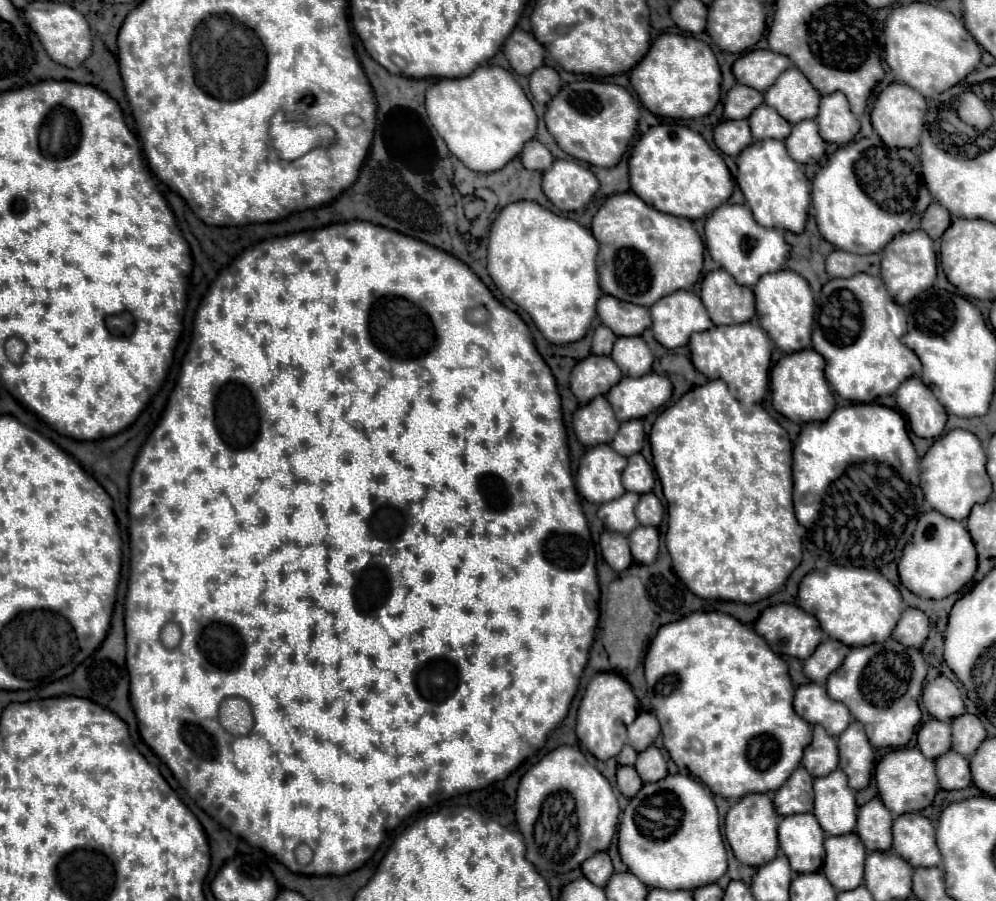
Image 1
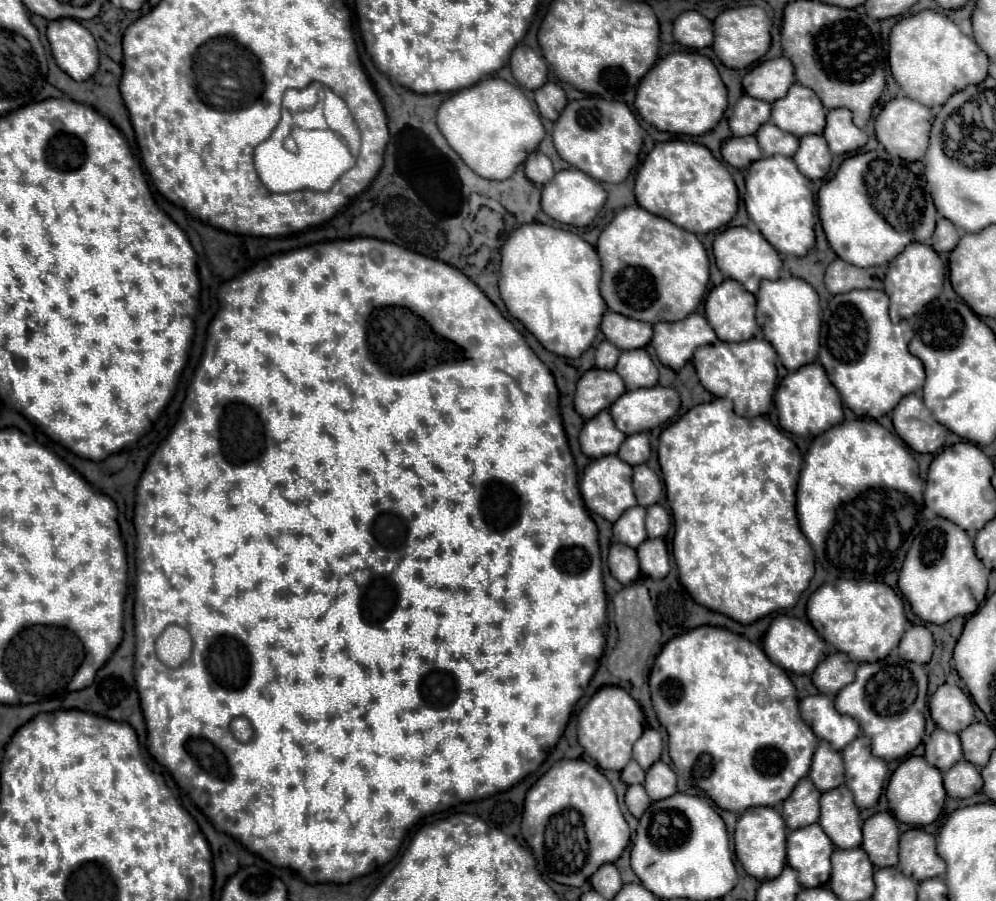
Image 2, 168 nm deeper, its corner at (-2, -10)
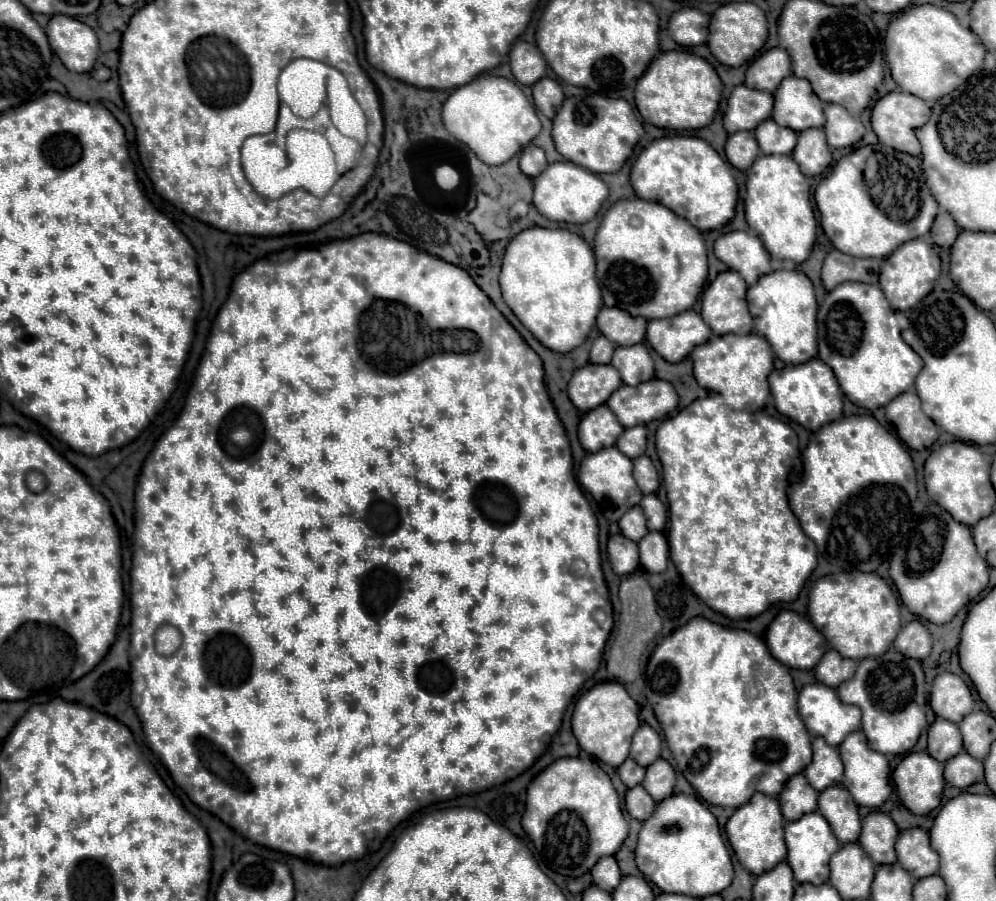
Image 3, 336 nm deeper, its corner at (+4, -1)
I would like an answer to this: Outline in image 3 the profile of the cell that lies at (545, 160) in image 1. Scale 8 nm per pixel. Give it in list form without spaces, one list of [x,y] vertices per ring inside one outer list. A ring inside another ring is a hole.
[[[528,145],[522,155],[520,155],[520,171],[528,177],[538,177],[544,169],[548,167],[548,161],[546,161],[546,153],[536,147],[536,145]]]

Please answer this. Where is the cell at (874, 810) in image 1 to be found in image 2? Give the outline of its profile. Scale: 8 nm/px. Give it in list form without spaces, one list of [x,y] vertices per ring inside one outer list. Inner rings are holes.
[[[878,812],[864,822],[862,850],[876,868],[898,864],[898,822],[890,812]]]

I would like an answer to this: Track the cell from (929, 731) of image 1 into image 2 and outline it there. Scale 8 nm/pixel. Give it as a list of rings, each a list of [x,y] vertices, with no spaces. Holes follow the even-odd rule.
[[[936,728],[932,736],[926,740],[924,758],[928,760],[928,764],[934,764],[942,772],[952,768],[958,760],[962,760],[962,746],[958,734]]]

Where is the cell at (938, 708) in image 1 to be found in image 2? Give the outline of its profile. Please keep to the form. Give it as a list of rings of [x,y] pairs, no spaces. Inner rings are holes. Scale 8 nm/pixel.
[[[942,684],[930,696],[930,714],[942,730],[962,732],[974,720],[974,704],[962,688],[954,684]]]

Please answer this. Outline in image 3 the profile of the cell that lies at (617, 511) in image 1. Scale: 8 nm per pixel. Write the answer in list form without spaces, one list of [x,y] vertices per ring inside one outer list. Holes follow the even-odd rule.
[[[640,505],[632,507],[632,511],[626,511],[624,519],[620,519],[618,527],[624,537],[628,537],[632,541],[640,541],[648,533],[646,519],[644,519],[644,513],[640,511]]]

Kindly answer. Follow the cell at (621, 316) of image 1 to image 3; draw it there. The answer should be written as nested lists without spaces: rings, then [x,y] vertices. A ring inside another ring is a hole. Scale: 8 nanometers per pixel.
[[[602,307],[598,313],[598,329],[616,345],[642,343],[646,325],[646,319],[632,317],[628,311],[620,311],[618,307]]]

